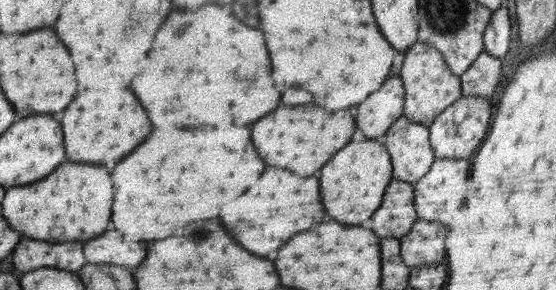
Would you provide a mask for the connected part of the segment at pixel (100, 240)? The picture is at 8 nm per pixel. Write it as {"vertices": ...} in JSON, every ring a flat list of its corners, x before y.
{"vertices":[[112,204,112,224,114,229,103,232,101,236,86,242,88,262,99,265,120,264,120,266,140,266,148,256,152,244,157,240,136,240,124,234,114,224,114,204]]}

